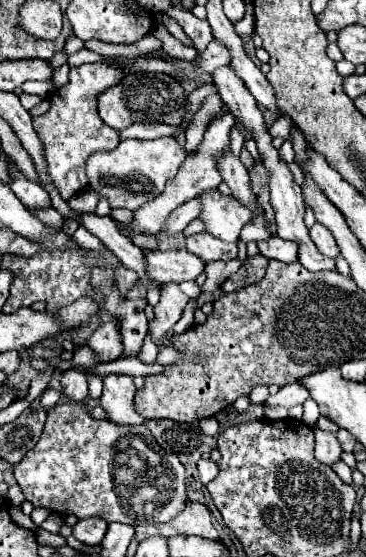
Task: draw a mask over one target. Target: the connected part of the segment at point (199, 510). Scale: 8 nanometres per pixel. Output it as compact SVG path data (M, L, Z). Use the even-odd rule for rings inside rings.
M189 501L185 505L183 513L179 513L179 517L175 517L169 523L135 527L135 535L137 535L139 541L153 537L153 535L165 535L165 537L201 535L201 537L207 537L207 539L219 539L219 533L215 531L215 527L211 523L211 513L209 513L207 505L197 503L197 501Z

